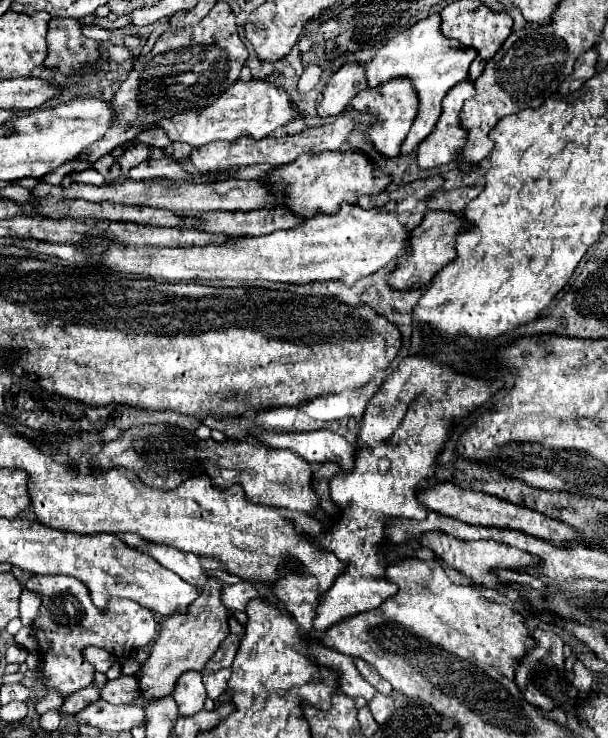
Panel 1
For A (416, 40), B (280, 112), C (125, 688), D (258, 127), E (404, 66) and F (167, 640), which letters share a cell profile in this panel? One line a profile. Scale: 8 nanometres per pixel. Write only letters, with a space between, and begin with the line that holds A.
A E
B D
C
F

